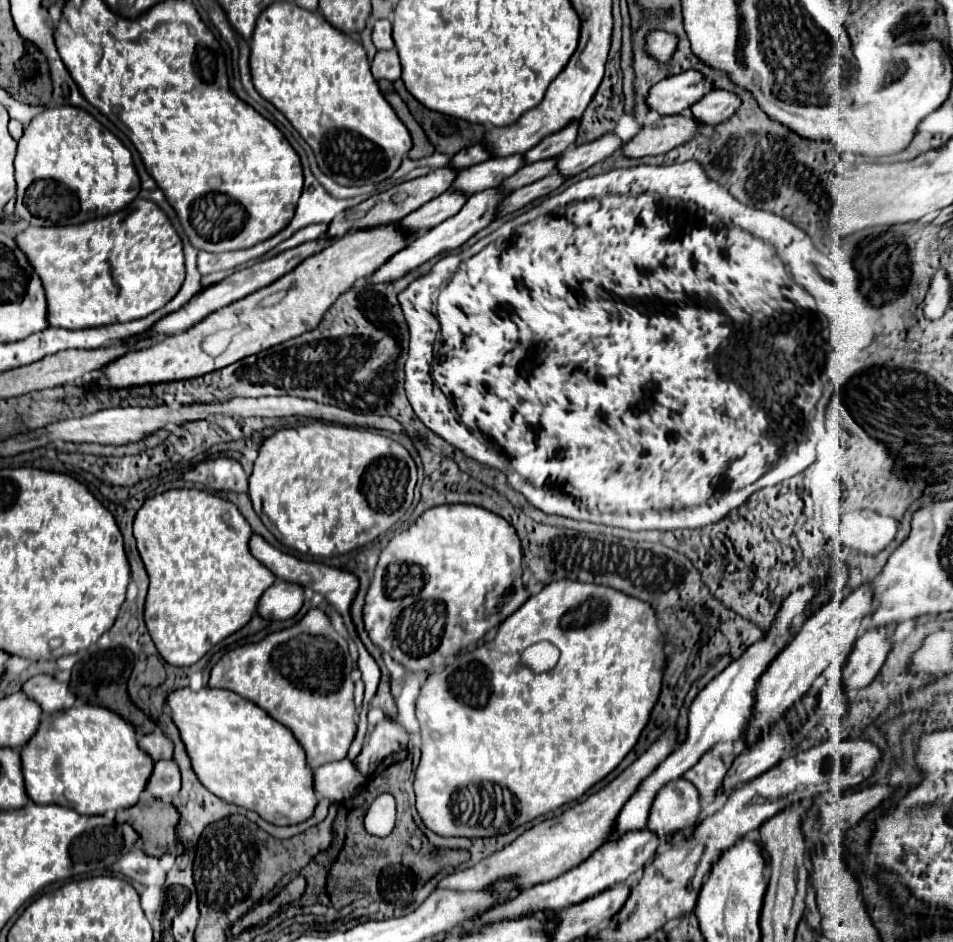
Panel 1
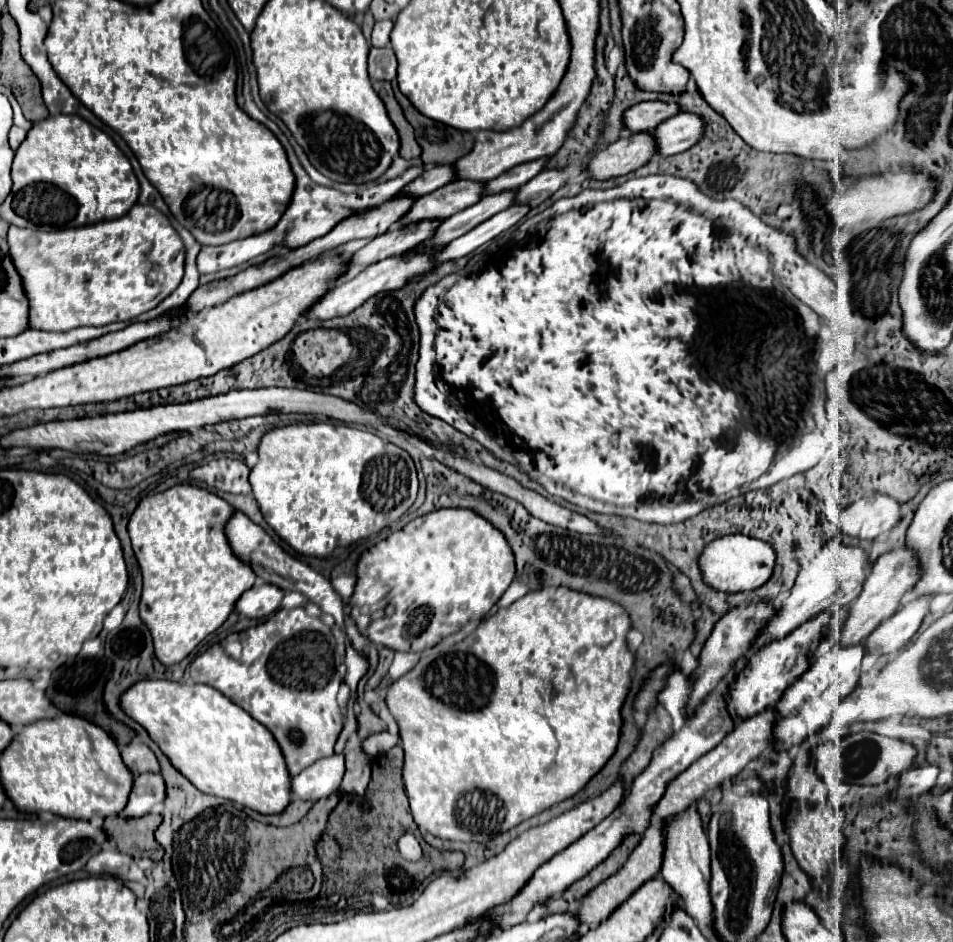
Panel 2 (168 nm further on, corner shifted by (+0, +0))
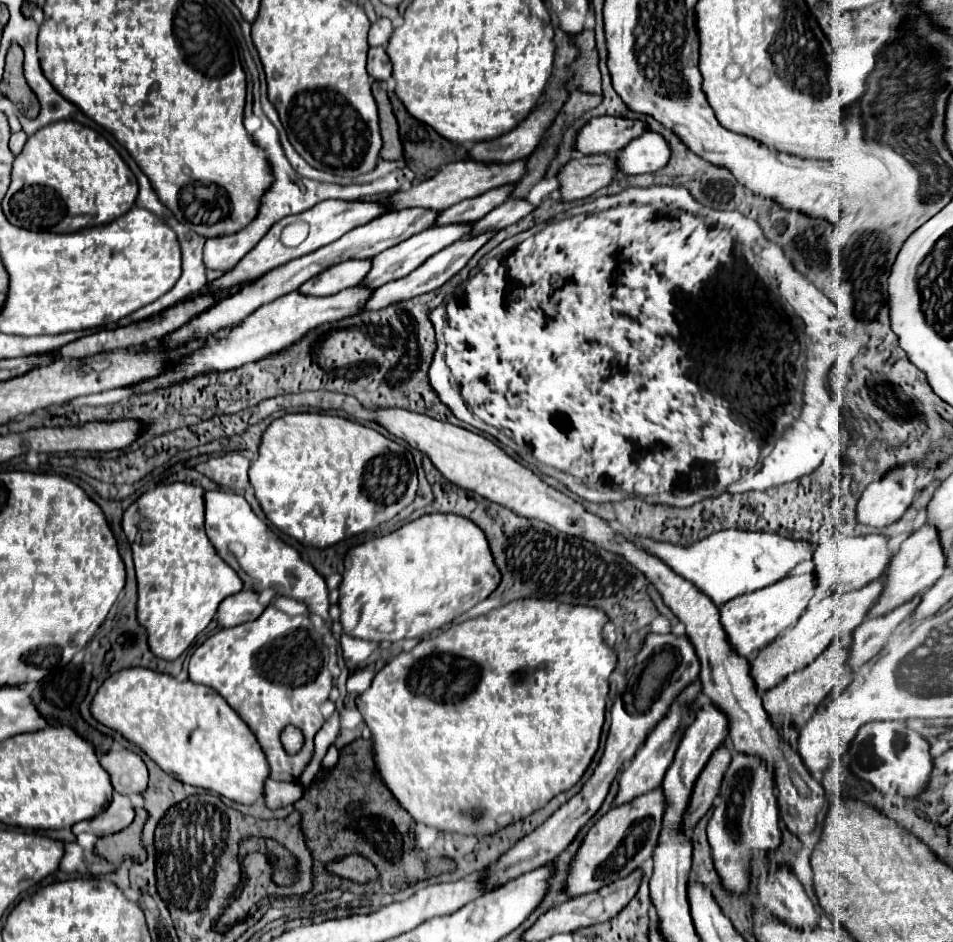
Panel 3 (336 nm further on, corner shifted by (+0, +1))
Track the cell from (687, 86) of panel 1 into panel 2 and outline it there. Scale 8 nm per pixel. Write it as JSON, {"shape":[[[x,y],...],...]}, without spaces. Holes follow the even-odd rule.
{"shape":[[[640,102],[626,110],[622,116],[622,124],[632,134],[654,130],[658,124],[668,120],[670,116],[678,114],[678,106],[664,104],[664,102]]]}

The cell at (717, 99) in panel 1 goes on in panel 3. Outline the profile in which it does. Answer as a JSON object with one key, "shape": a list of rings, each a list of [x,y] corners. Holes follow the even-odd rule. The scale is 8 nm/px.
{"shape":[[[646,131],[630,141],[618,155],[618,169],[622,175],[640,175],[662,169],[670,161],[670,143],[664,135]]]}

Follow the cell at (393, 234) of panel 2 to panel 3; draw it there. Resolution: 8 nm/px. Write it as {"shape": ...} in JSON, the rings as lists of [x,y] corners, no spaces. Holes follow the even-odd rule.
{"shape":[[[372,259],[342,261],[322,273],[318,273],[310,281],[306,281],[298,291],[302,291],[304,295],[316,295],[316,297],[332,295],[332,293],[338,293],[340,289],[362,283],[364,277],[368,275],[370,267],[372,267]]]}

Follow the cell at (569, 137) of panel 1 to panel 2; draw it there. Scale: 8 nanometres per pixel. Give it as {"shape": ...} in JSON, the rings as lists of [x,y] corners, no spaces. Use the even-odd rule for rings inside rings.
{"shape":[[[548,158],[514,166],[514,168],[508,170],[506,174],[490,180],[490,182],[486,184],[486,192],[482,192],[482,196],[486,196],[486,194],[500,194],[502,190],[518,190],[518,188],[524,186],[530,178],[534,178],[534,176],[546,166],[546,162],[548,162]]]}

